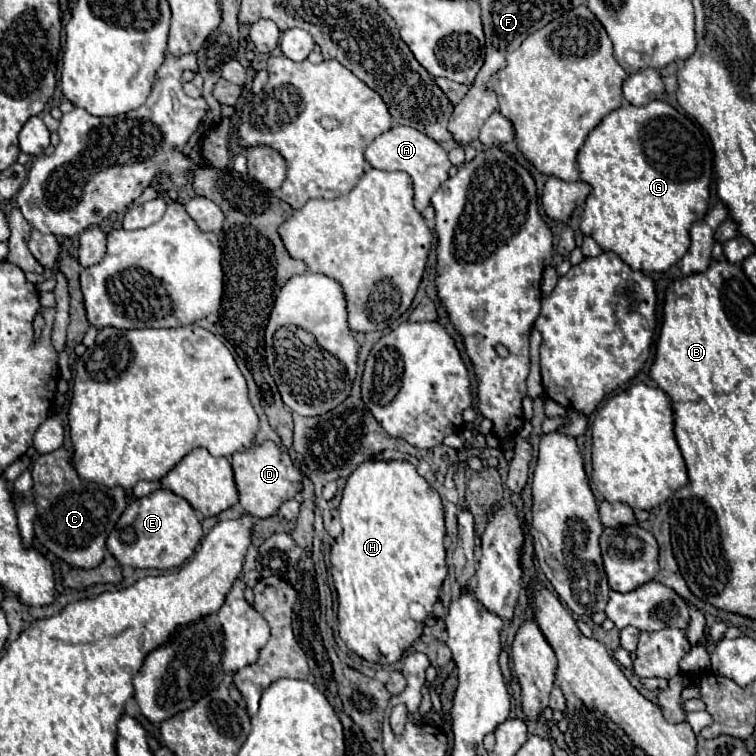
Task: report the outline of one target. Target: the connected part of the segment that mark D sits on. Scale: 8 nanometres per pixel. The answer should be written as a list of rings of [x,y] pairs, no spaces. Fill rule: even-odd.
[[[265,441],[263,445],[257,445],[249,451],[235,453],[231,457],[231,467],[233,467],[237,493],[239,493],[239,505],[247,515],[257,519],[267,519],[275,515],[279,505],[285,499],[291,499],[301,489],[299,467],[291,461],[291,457],[283,449],[279,449],[271,441]]]

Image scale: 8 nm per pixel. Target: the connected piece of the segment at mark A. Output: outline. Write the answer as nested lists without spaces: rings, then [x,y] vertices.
[[[393,125],[389,131],[379,135],[377,139],[373,139],[365,151],[365,161],[375,169],[409,173],[413,179],[415,209],[417,211],[423,211],[425,207],[429,207],[431,195],[439,189],[441,183],[447,181],[447,177],[449,177],[447,173],[451,169],[451,161],[447,159],[445,149],[437,141],[433,141],[427,135],[419,133],[417,129],[405,127],[405,125]]]

